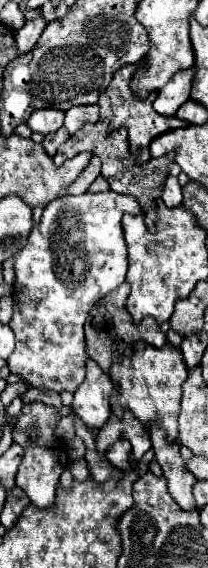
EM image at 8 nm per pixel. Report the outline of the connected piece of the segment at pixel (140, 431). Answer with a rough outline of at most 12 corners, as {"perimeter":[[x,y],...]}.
{"perimeter":[[125,412],[99,428],[97,450],[105,450],[119,438],[133,446],[137,460],[151,448],[143,424]]}

